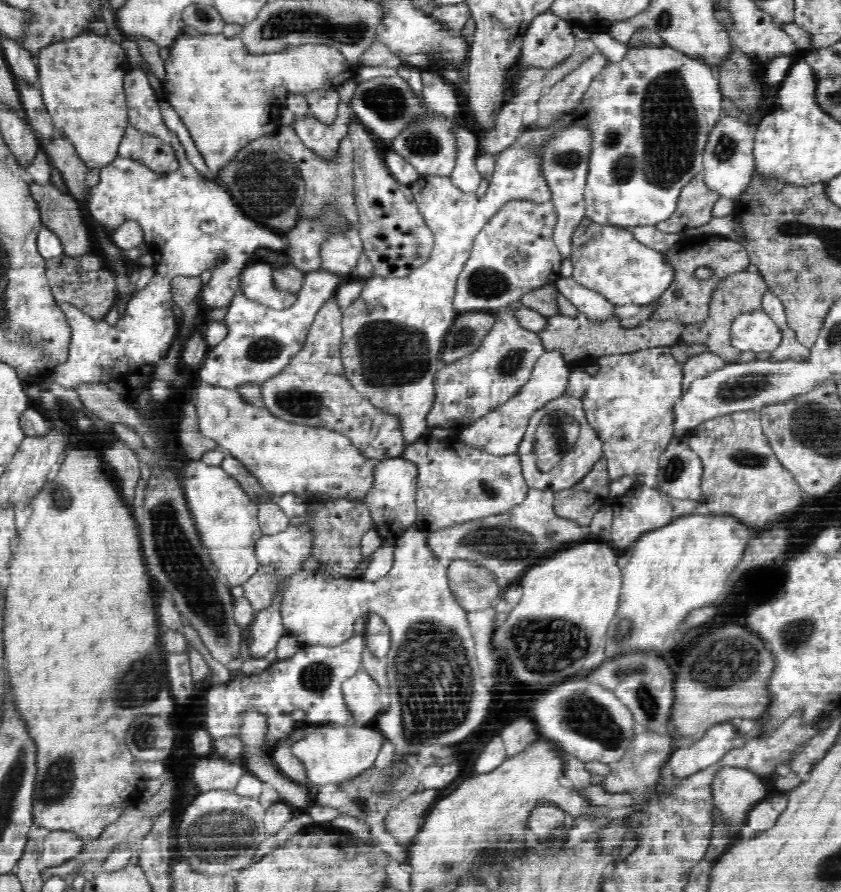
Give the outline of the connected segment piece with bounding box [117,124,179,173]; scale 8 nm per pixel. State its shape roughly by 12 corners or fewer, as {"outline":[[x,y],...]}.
{"outline":[[125,128],[117,151],[158,173],[179,167],[169,142]]}

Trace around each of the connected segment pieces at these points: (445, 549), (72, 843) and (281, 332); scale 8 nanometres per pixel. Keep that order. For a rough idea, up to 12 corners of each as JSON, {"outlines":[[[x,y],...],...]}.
{"outlines":[[[529,487],[502,514],[428,534],[440,559],[490,567],[505,592],[544,554],[591,536]],[[70,830],[43,840],[39,862],[54,867],[82,852],[84,841]],[[316,270],[274,310],[238,290],[198,368],[236,391],[278,376],[350,277]]]}

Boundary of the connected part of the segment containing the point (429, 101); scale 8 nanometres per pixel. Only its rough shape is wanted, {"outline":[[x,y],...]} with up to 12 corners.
{"outline":[[421,71],[424,104],[437,116],[460,115],[454,86]]}

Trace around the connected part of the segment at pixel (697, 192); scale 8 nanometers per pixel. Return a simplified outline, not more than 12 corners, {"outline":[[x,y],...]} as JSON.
{"outline":[[704,173],[682,190],[678,208],[658,230],[682,235],[712,220],[721,194]]}

